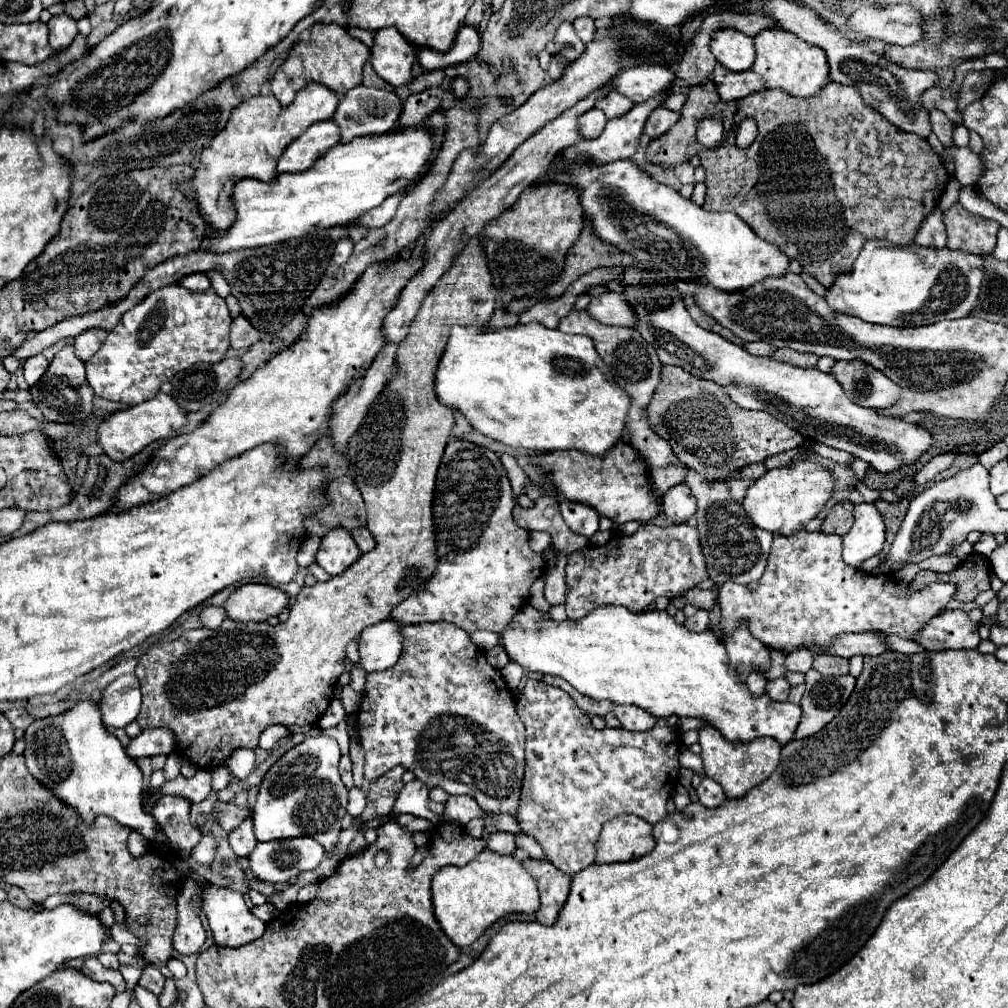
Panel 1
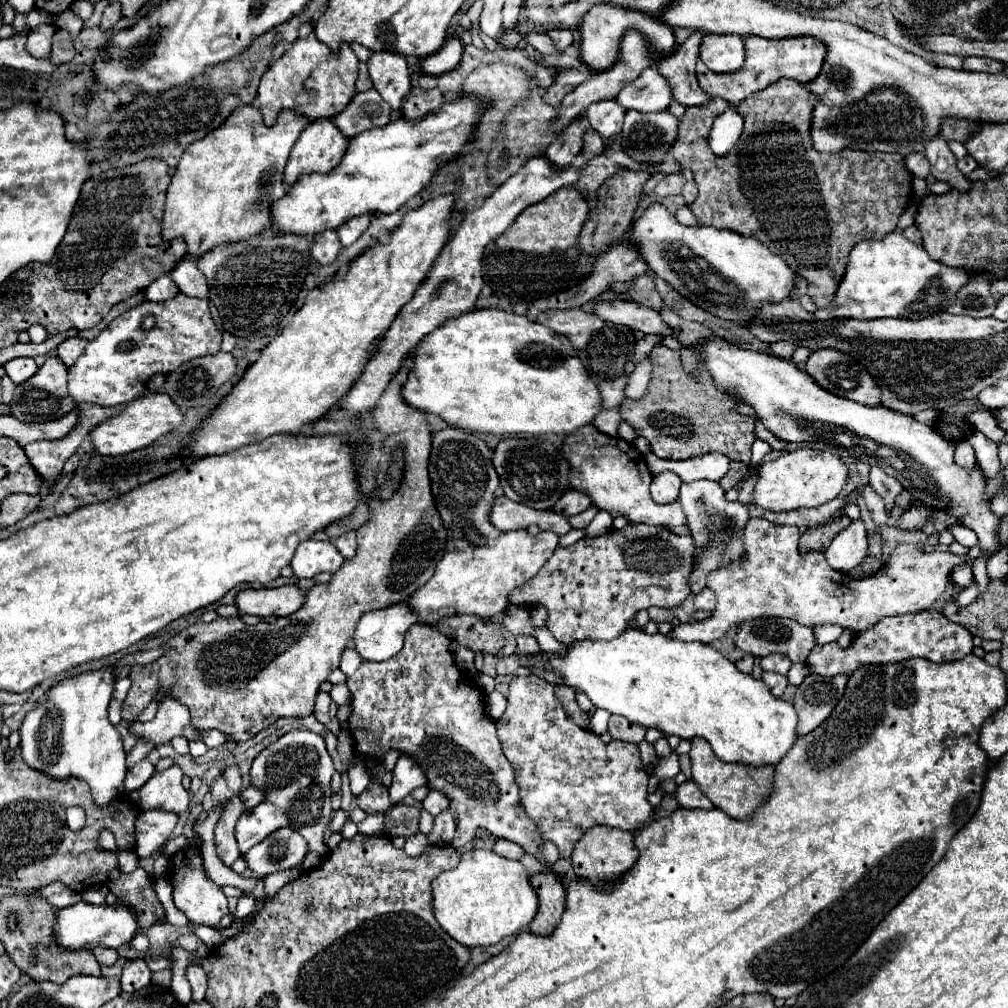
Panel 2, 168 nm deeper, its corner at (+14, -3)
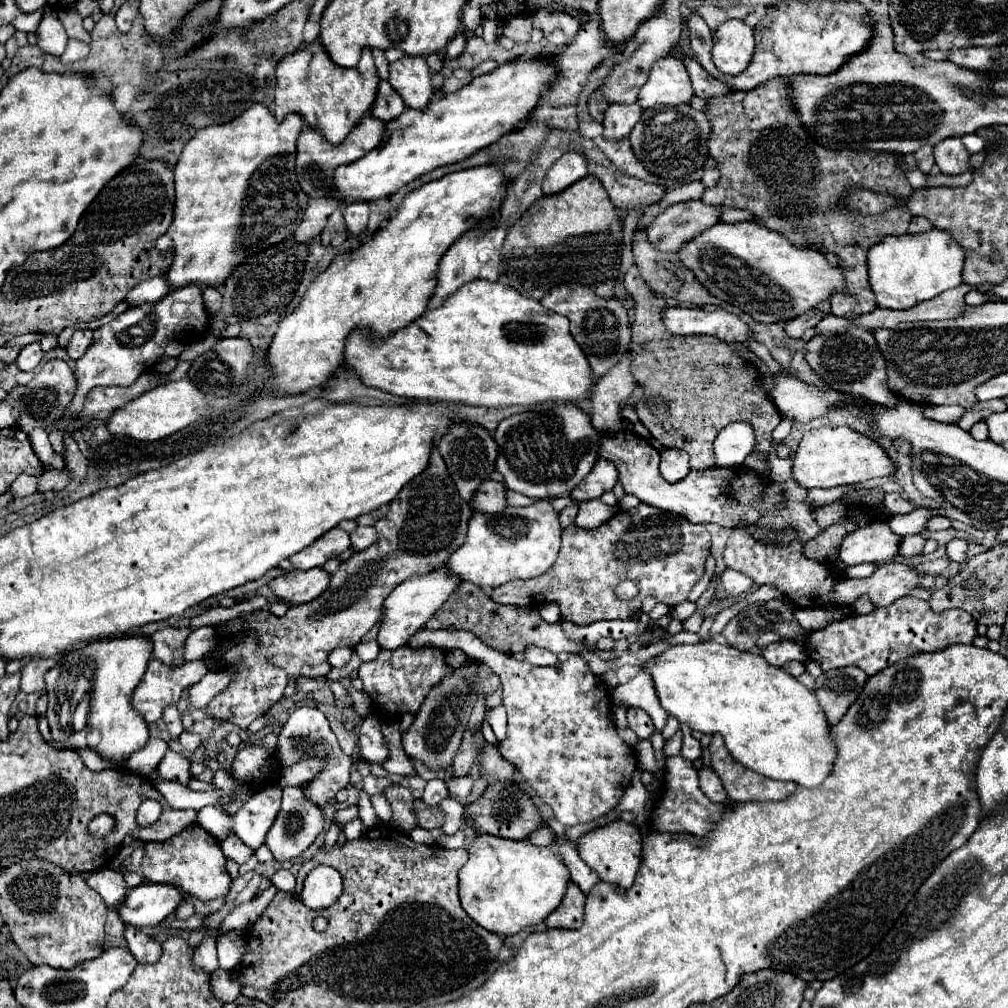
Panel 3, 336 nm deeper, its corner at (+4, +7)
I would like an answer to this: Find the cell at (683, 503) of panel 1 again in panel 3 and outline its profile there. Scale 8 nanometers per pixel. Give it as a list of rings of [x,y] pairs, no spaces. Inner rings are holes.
[[[664,450],[660,452],[660,474],[666,482],[680,482],[690,474],[688,454],[684,450]]]

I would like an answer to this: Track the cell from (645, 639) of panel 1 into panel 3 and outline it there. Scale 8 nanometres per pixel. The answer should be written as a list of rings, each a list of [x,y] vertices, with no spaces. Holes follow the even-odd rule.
[[[700,640],[698,644],[672,644],[658,656],[640,664],[654,682],[660,706],[674,716],[680,726],[698,730],[702,734],[722,734],[728,752],[742,766],[756,770],[774,780],[790,780],[806,788],[820,786],[832,770],[834,746],[828,738],[828,722],[812,690],[804,688],[796,678],[790,678],[782,668],[774,668],[762,656],[740,652],[732,646],[716,644],[714,640]]]

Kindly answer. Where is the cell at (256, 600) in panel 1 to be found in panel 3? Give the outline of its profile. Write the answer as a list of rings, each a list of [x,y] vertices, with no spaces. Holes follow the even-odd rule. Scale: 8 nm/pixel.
[[[322,568],[314,570],[292,570],[288,576],[278,576],[270,582],[270,590],[286,604],[304,604],[314,598],[322,590],[326,590],[326,584],[330,582],[330,574]]]

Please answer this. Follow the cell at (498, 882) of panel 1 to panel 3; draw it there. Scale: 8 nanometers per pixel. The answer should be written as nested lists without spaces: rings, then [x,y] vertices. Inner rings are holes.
[[[478,834],[470,846],[468,846],[468,862],[460,868],[460,882],[458,882],[458,894],[460,894],[460,904],[464,912],[484,930],[494,932],[498,936],[512,936],[520,932],[526,926],[536,926],[540,924],[564,898],[566,886],[570,882],[568,870],[562,864],[562,860],[550,850],[550,848],[538,848],[530,846],[526,840],[506,840],[498,836],[488,836],[488,834]]]

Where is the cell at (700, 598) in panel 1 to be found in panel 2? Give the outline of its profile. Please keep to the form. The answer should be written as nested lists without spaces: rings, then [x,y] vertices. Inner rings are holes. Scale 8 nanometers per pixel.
[[[704,588],[698,596],[694,596],[694,606],[698,610],[714,610],[716,608],[716,596],[710,588]]]

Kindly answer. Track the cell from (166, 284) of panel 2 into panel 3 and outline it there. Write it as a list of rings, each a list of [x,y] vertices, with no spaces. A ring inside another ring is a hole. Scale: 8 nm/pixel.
[[[156,276],[156,278],[150,278],[146,282],[140,282],[134,290],[130,290],[126,300],[130,302],[130,306],[142,304],[142,302],[156,302],[156,300],[164,298],[170,290],[172,288],[170,288],[166,276]]]

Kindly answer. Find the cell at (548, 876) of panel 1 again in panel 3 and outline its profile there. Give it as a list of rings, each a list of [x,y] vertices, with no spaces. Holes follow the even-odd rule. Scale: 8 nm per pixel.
[[[568,884],[562,904],[548,914],[546,926],[548,928],[578,928],[582,926],[584,916],[584,892],[578,890],[576,884]]]

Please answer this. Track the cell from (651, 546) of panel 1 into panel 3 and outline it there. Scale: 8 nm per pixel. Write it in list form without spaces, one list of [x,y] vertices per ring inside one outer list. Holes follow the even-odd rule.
[[[638,504],[632,510],[620,510],[610,520],[594,530],[584,530],[574,526],[564,528],[562,532],[562,548],[554,562],[554,566],[530,580],[514,580],[506,586],[498,586],[492,592],[492,600],[502,604],[514,604],[528,608],[530,602],[556,602],[560,606],[562,620],[570,620],[578,626],[588,626],[600,620],[630,620],[640,612],[642,600],[646,596],[654,596],[658,602],[668,606],[676,606],[686,600],[692,586],[704,574],[704,562],[710,554],[710,534],[702,524],[692,524],[678,514],[670,514],[658,508],[650,508],[646,504]],[[622,580],[632,580],[638,584],[638,596],[632,600],[620,600],[616,596],[616,586]]]

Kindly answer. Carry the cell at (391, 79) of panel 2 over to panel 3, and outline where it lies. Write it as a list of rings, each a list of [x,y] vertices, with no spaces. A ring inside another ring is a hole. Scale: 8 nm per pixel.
[[[402,56],[390,64],[390,86],[402,96],[408,108],[426,108],[434,92],[430,70],[422,56]]]

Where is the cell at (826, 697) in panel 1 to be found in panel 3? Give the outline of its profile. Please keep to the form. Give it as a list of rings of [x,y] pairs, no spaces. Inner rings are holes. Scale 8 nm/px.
[[[856,666],[828,670],[816,678],[814,694],[826,714],[828,724],[840,722],[842,714],[858,698],[862,686],[866,684],[866,678],[868,674]]]

